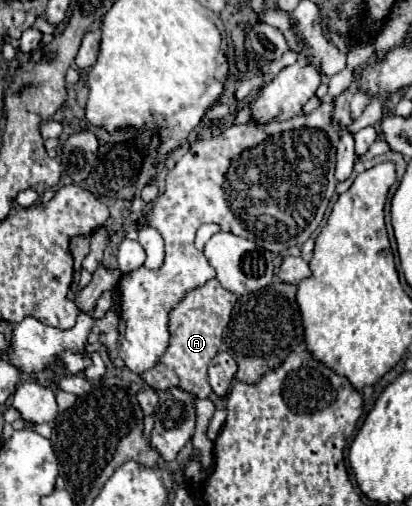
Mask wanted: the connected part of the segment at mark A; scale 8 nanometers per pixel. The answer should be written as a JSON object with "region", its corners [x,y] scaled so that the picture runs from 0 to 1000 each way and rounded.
{"region":[[[510,553],[500,565],[451,581],[451,589],[413,617],[413,684],[383,723],[345,739],[350,759],[379,771],[437,767],[476,779],[481,787],[505,787],[515,775],[505,755],[505,723],[536,688],[541,652],[558,636],[568,597],[573,585],[544,573],[529,553]]]}

